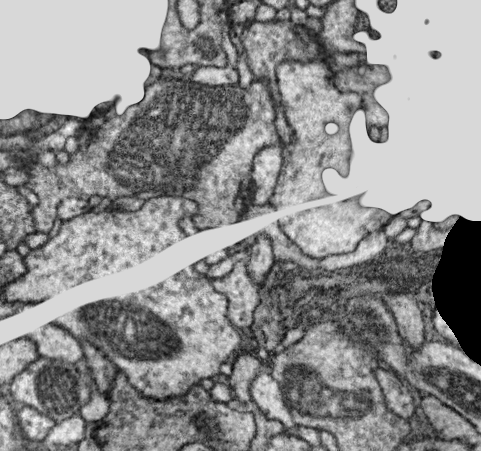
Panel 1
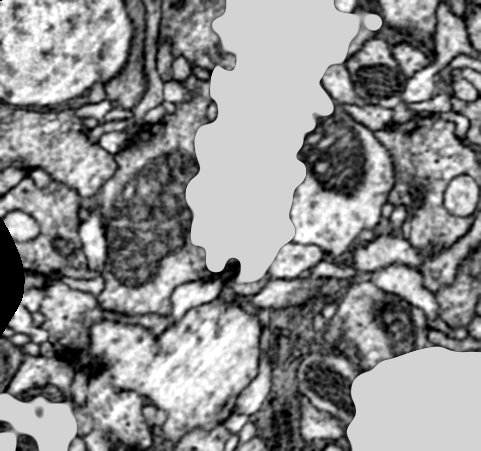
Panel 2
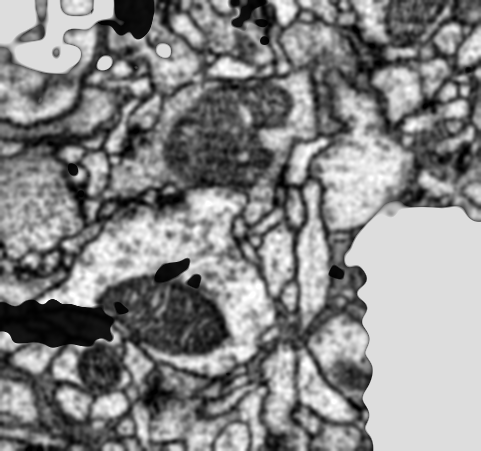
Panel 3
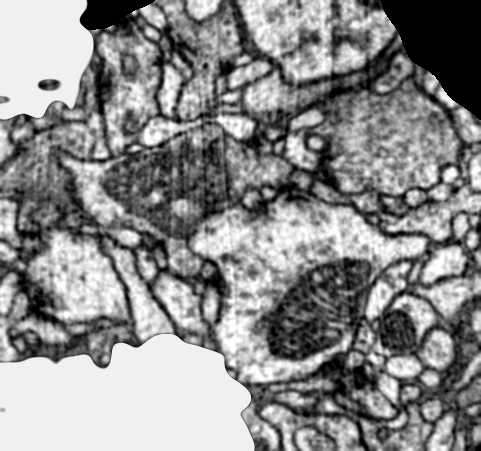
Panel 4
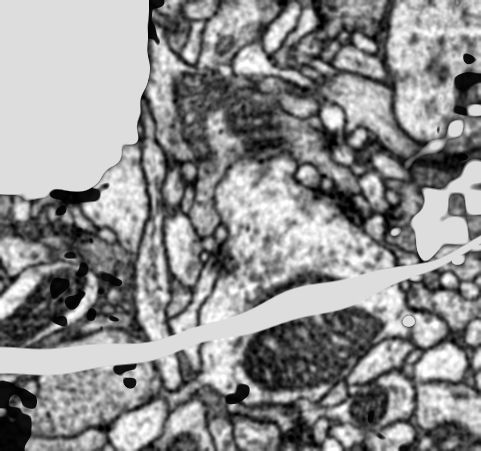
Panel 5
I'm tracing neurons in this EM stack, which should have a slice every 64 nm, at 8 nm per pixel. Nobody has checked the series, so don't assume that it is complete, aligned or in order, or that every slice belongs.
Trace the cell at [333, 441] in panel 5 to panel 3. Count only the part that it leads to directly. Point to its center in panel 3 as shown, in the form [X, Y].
[140, 414]

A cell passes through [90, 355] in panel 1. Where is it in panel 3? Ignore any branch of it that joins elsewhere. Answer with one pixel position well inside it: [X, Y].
[134, 359]

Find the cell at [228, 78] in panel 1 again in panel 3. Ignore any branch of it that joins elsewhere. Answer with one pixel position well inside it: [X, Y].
[227, 68]

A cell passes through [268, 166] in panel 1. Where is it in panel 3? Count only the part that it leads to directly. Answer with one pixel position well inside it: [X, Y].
[296, 172]

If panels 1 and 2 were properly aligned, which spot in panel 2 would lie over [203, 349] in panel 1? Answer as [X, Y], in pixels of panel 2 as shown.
[349, 210]

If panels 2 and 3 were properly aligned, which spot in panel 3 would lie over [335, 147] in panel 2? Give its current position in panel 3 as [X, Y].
[169, 322]

